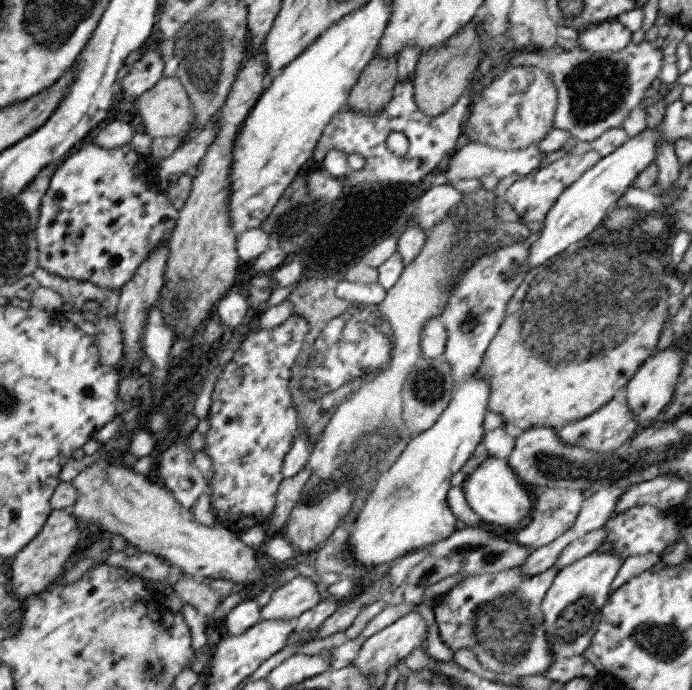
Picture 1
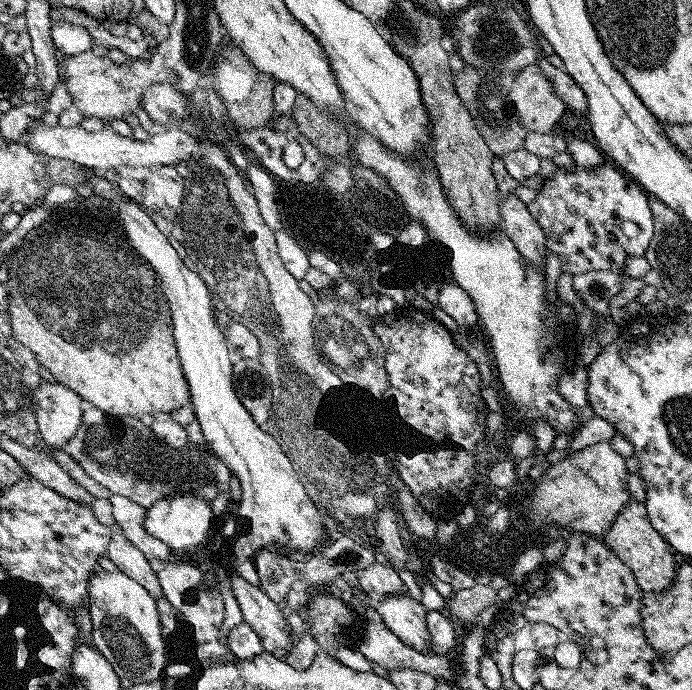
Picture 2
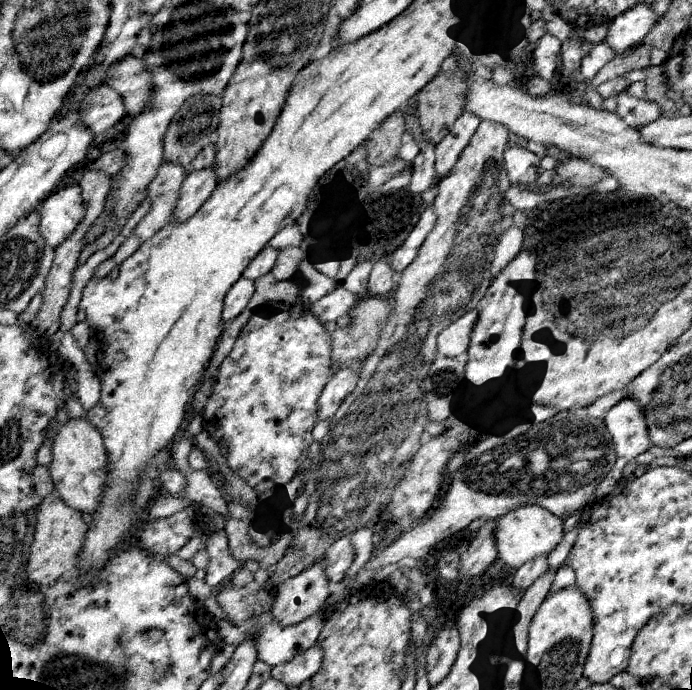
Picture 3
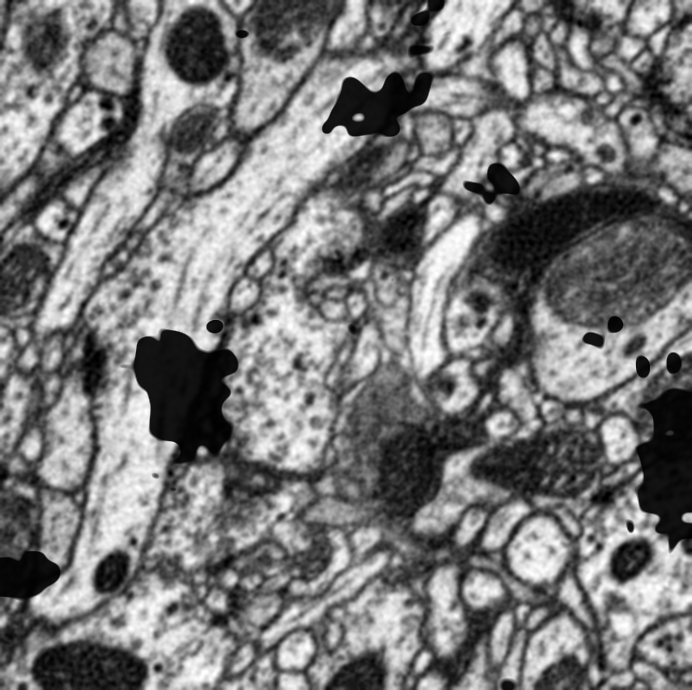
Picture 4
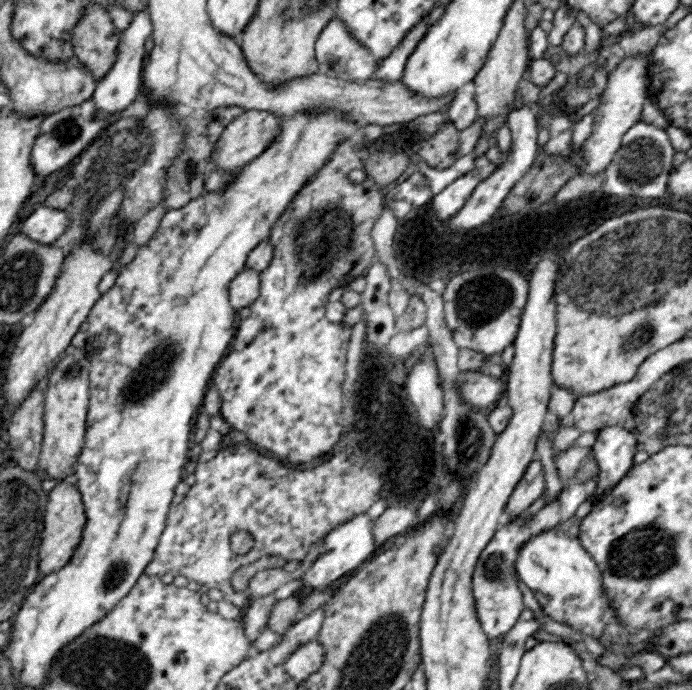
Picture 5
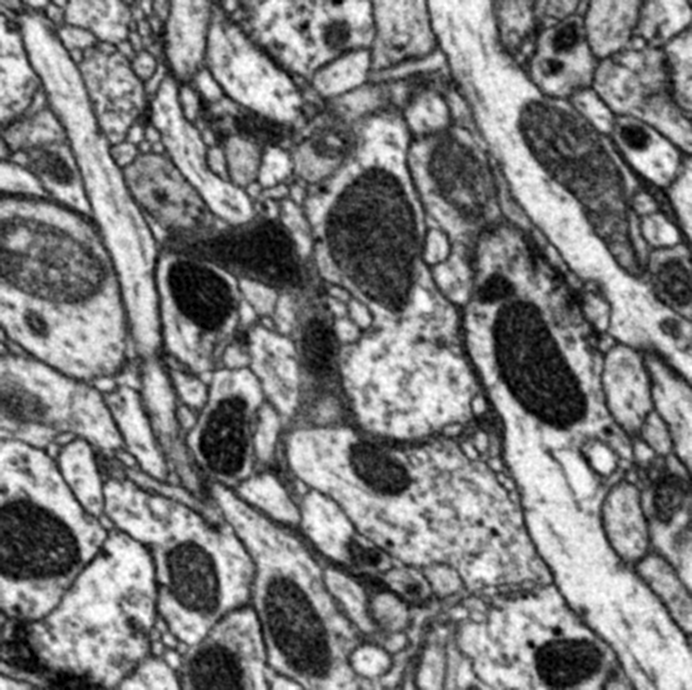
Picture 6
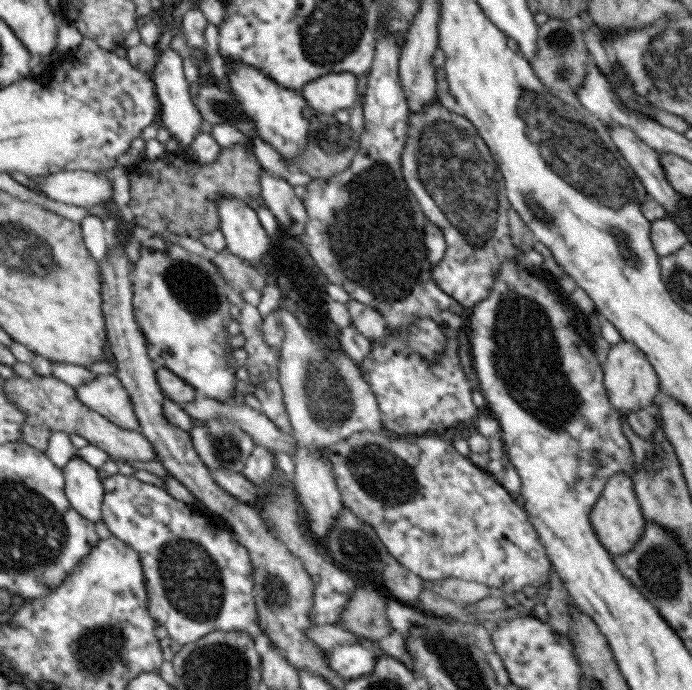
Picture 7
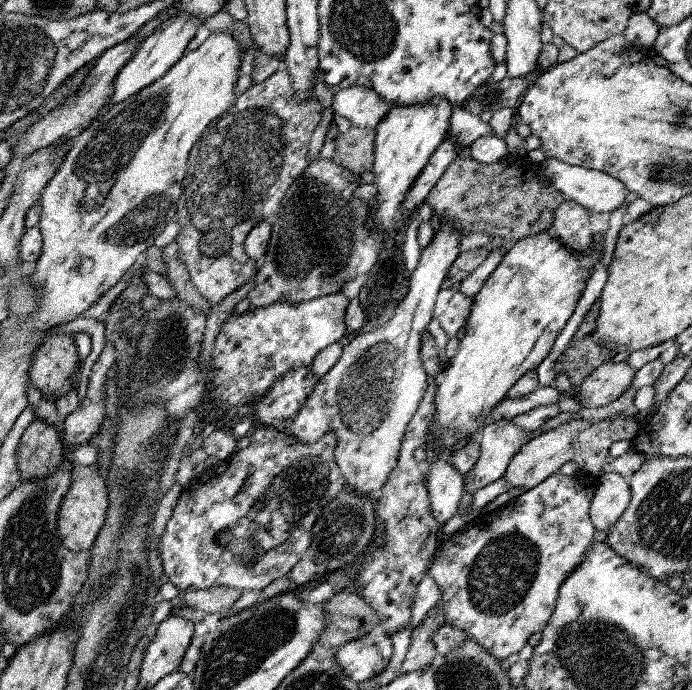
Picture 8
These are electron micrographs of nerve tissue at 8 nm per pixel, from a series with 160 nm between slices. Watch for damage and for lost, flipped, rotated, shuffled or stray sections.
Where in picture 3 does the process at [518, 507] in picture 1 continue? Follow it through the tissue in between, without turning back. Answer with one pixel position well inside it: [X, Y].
[530, 532]

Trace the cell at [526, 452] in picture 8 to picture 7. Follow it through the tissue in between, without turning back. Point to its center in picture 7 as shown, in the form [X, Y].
[50, 406]

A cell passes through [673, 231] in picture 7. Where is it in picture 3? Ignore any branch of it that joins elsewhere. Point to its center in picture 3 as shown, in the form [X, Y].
[64, 211]

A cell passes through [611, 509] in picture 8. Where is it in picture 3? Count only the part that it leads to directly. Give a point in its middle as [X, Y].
[626, 423]

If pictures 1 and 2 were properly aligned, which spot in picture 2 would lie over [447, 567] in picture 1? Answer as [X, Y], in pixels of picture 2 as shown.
[244, 567]

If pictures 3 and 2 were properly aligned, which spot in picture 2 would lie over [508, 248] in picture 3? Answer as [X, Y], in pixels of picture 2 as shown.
[183, 248]

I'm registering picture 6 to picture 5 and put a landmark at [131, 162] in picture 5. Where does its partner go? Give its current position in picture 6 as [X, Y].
[560, 162]

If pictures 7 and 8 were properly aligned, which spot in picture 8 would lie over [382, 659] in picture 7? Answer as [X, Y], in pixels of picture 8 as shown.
[309, 659]

